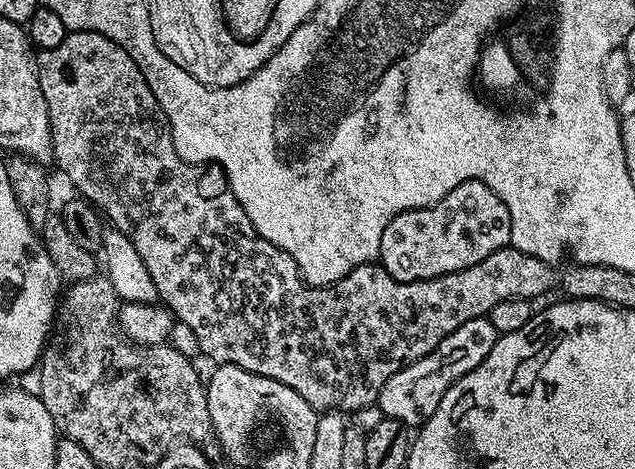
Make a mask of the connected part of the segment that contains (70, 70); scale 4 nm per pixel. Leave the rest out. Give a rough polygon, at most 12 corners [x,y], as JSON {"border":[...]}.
{"border":[[110,38],[39,53],[52,160],[213,365],[356,412],[557,269],[308,284]]}

